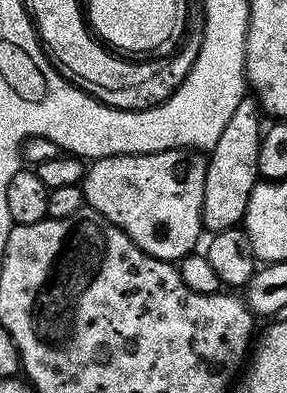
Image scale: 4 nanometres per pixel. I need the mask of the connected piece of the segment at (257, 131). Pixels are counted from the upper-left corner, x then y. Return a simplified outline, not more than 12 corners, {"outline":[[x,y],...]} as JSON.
{"outline":[[235,106],[207,152],[201,226],[238,227],[259,183],[263,113]]}

